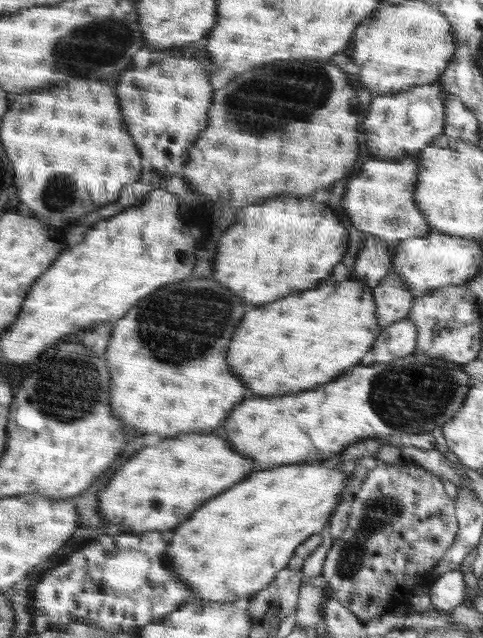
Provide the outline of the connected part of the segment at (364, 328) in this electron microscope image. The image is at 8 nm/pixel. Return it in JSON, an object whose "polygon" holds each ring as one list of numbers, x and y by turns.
{"polygon":[[350,278,342,282,328,280,320,290,308,290,304,294,294,294,292,298,272,302,272,306,250,310,244,316,244,322,240,322,236,338,232,338,232,350,228,350,228,366,238,378,244,378,244,386,248,386,248,390,258,394,258,397,282,396,314,389,341,376,366,356,378,334,375,312,372,288]]}

